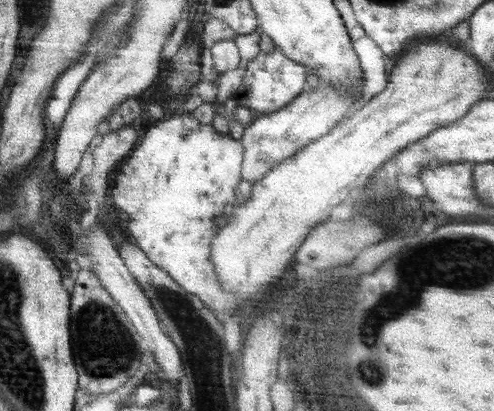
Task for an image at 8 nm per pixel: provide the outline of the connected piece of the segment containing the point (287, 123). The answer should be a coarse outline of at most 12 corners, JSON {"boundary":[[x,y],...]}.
{"boundary":[[320,83],[244,127],[242,179],[330,133],[358,99]]}

